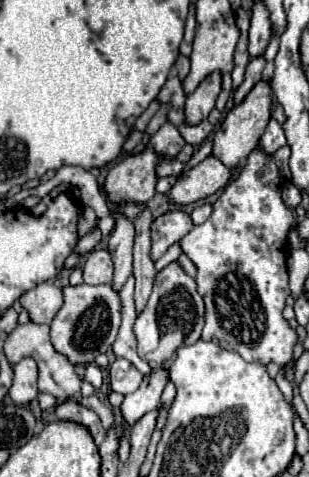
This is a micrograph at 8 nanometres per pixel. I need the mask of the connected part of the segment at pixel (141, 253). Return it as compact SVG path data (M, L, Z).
M143 210L139 218L135 218L135 246L133 246L133 276L135 276L135 306L137 312L145 308L145 302L153 288L153 278L157 274L155 262L151 260L151 238L149 238L151 212Z

